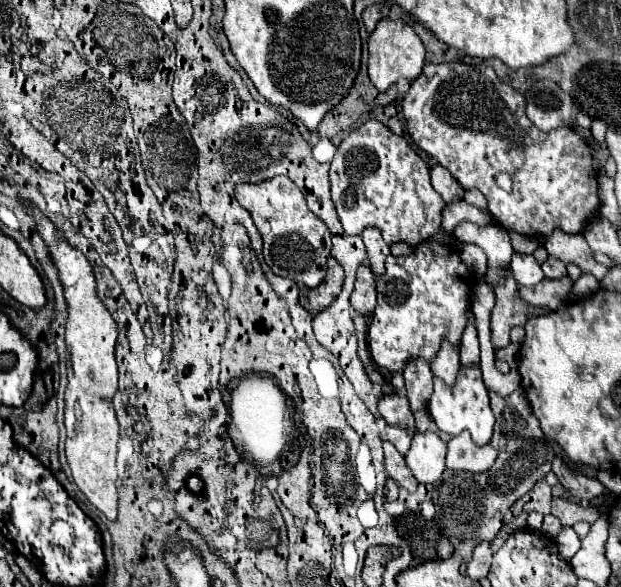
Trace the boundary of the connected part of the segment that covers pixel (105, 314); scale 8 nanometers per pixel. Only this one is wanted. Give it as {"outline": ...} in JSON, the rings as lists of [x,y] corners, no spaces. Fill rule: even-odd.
{"outline":[[[29,205],[29,213],[37,219],[37,231],[49,245],[49,253],[59,269],[59,277],[65,287],[65,299],[69,305],[69,317],[65,327],[67,351],[69,351],[69,385],[65,391],[65,427],[67,427],[67,463],[73,473],[75,485],[85,493],[93,507],[97,507],[107,519],[117,521],[117,441],[119,423],[113,409],[113,395],[117,391],[117,363],[115,341],[117,325],[97,295],[95,273],[81,251],[75,251],[53,227],[53,223]],[[79,419],[77,435],[75,423]]]}

